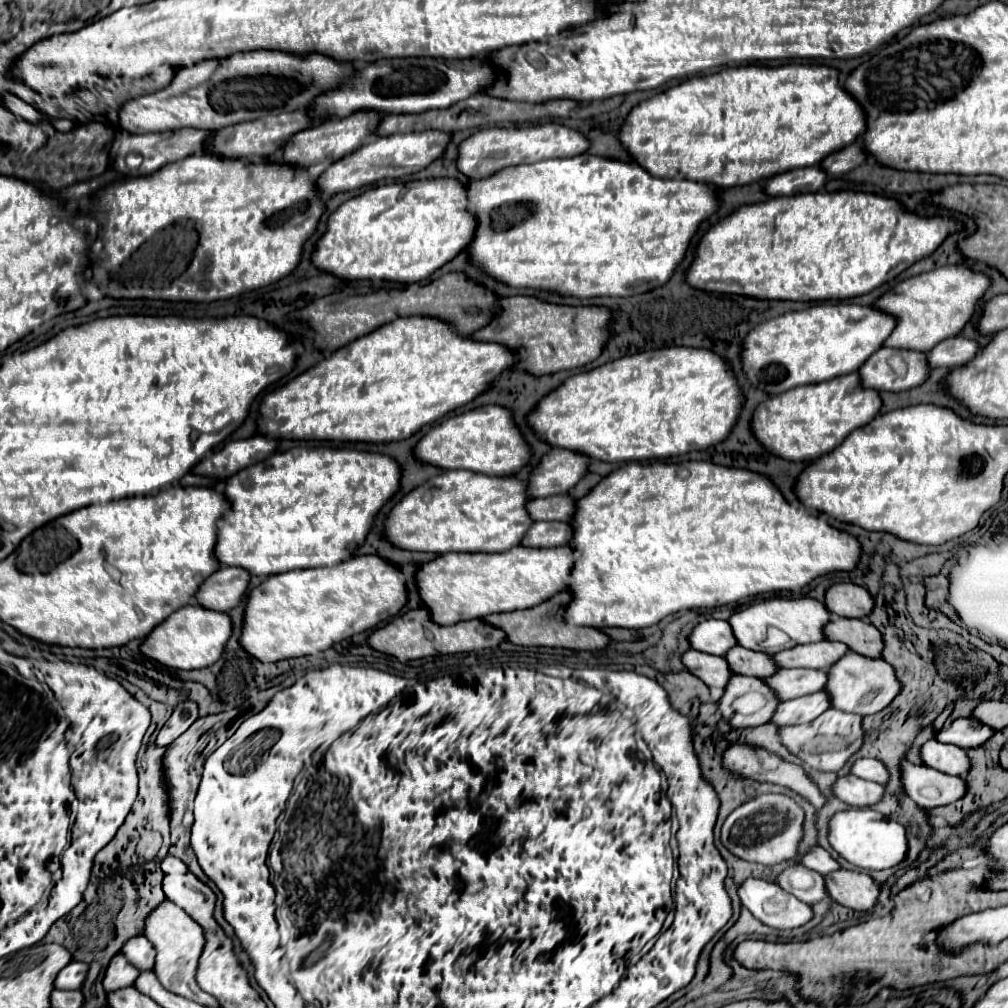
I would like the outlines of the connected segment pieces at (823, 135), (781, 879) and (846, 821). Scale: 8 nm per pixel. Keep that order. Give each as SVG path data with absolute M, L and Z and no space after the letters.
M786 64L780 68L738 66L716 74L690 78L666 92L642 100L620 126L618 140L632 162L656 178L694 180L720 188L734 188L772 178L776 174L816 166L820 158L848 146L864 134L864 114L852 104L838 84L838 70L810 64Z
M788 866L776 876L776 884L786 890L788 894L796 896L802 902L814 904L818 900L828 898L828 892L824 890L824 878L816 874L814 870L808 870L804 866Z
M870 808L840 810L828 820L830 846L850 864L866 870L884 870L900 864L906 854L906 830L894 820L886 820L882 814Z

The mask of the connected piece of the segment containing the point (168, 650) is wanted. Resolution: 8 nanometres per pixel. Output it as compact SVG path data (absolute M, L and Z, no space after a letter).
M184 606L160 622L140 644L140 652L146 658L174 670L206 668L220 658L226 640L230 638L232 622L228 614L216 614L214 610L200 610L200 606Z

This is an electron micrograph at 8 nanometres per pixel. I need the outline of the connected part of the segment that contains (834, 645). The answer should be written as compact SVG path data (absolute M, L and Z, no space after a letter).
M820 640L814 644L794 646L788 650L782 650L772 656L776 668L812 668L812 670L826 670L836 662L840 656L844 656L848 648L842 642L830 642Z

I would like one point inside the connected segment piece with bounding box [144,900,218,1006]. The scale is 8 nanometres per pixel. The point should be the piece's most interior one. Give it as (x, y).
(177, 940)

